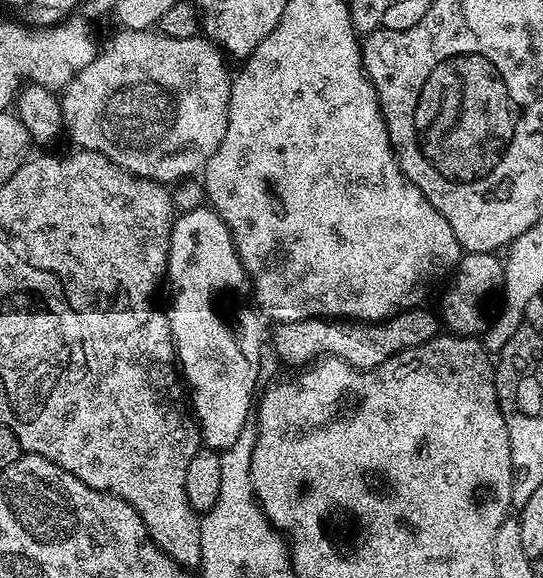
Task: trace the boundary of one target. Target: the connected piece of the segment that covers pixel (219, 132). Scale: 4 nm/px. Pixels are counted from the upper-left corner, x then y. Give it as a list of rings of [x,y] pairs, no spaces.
[[[120,29],[115,33],[105,47],[103,44],[94,61],[62,89],[60,108],[67,138],[72,138],[79,150],[102,153],[140,179],[173,185],[179,179],[199,176],[218,145],[222,145],[228,124],[234,75],[231,70],[228,72],[225,52],[207,37],[175,39],[155,30]]]

